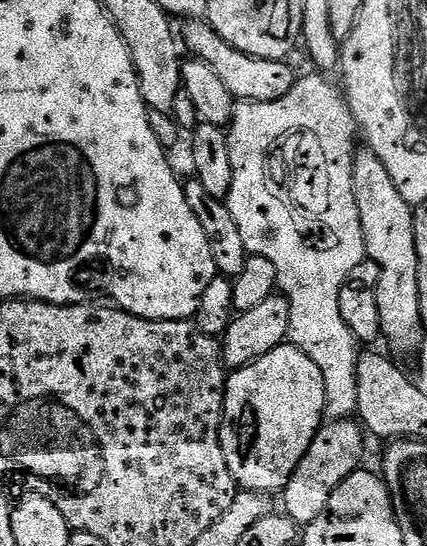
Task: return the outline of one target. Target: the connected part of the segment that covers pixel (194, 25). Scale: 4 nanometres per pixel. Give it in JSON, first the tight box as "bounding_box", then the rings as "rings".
{"bounding_box":[182,18,297,104],"rings":[[[192,18],[187,21],[182,32],[182,44],[188,48],[193,57],[204,60],[214,69],[214,74],[226,82],[226,90],[240,102],[261,104],[262,102],[274,102],[286,94],[296,85],[297,76],[295,70],[287,64],[286,60],[267,60],[266,58],[254,58],[245,52],[239,52],[230,42],[226,42],[212,29],[212,25],[200,18]]]}

